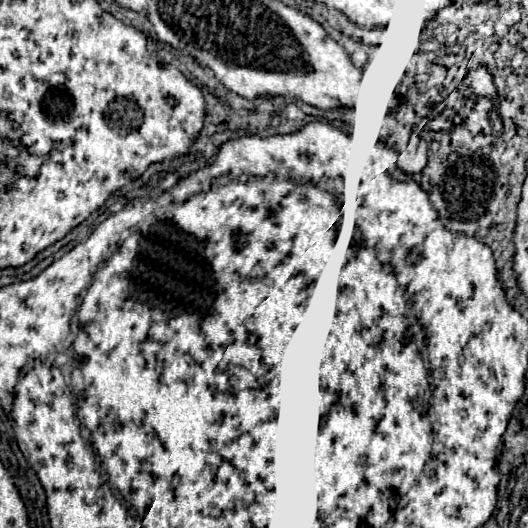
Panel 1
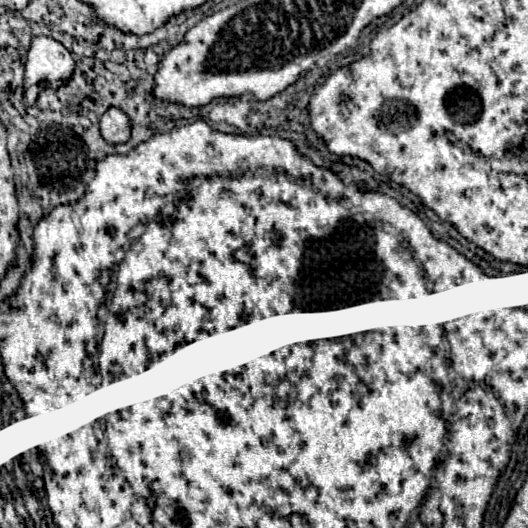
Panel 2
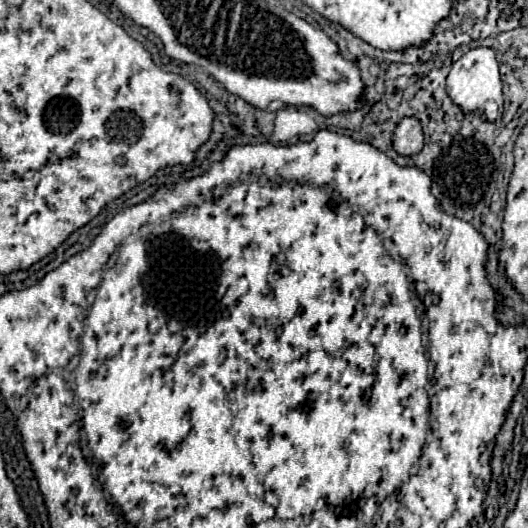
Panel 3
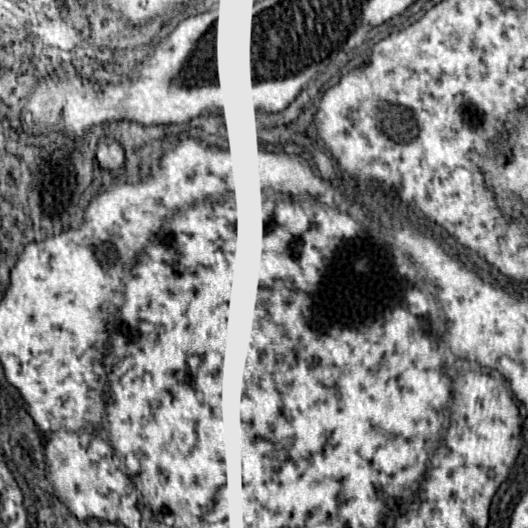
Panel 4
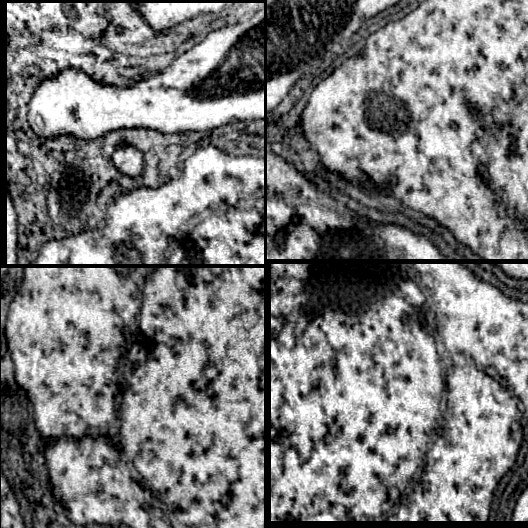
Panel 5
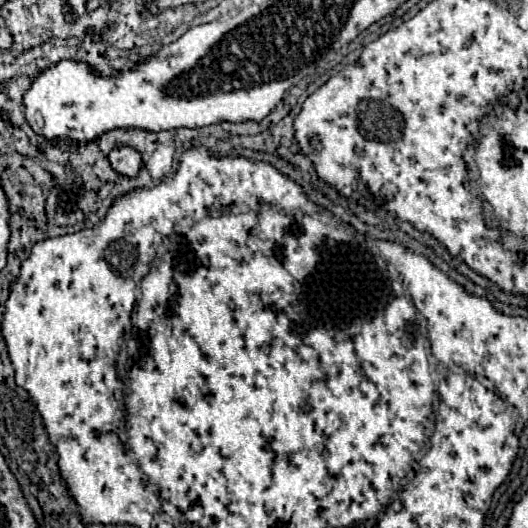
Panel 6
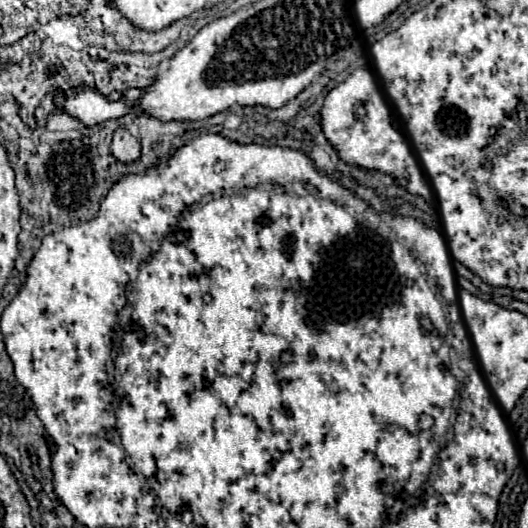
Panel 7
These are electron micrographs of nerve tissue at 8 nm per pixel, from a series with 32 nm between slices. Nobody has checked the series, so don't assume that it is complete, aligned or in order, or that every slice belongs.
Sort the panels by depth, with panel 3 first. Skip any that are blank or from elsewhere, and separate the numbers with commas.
3, 2, 1, 7, 4, 5, 6

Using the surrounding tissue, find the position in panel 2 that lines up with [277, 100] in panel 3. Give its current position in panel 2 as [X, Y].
[247, 91]

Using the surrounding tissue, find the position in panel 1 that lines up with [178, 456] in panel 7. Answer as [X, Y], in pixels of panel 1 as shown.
[370, 472]

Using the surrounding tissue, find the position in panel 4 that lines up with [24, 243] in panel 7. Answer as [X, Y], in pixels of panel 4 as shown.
[8, 251]

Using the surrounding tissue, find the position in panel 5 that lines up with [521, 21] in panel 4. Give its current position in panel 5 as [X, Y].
[517, 12]

